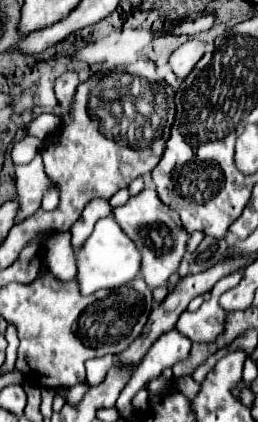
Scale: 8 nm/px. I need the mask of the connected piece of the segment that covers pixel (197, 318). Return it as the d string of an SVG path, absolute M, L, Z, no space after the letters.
M211 291L211 299L207 299L197 311L183 311L175 329L189 337L193 343L213 343L225 329L227 313L219 307L219 293Z

